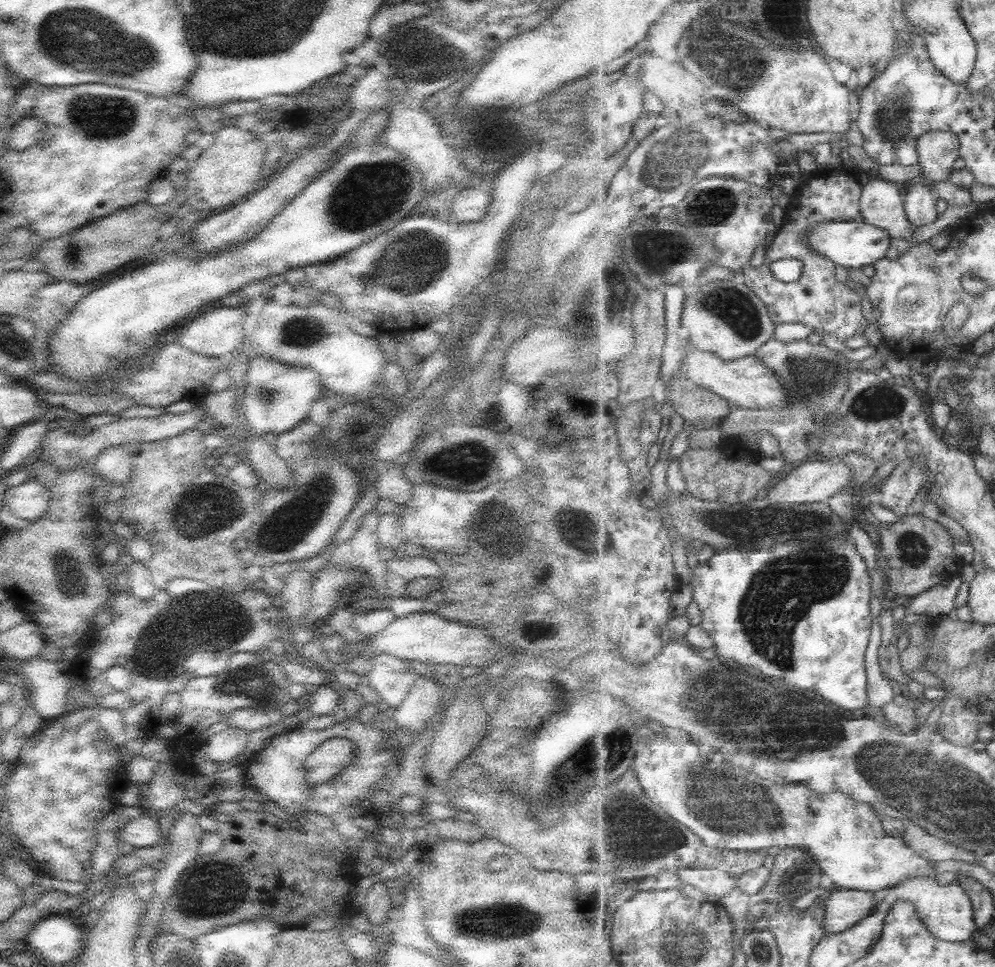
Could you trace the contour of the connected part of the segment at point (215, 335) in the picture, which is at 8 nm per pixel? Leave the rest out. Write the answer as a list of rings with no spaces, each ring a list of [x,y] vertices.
[[[218,306],[216,310],[210,310],[198,317],[195,321],[187,322],[184,330],[173,337],[182,347],[191,352],[210,357],[225,358],[233,354],[242,344],[246,332],[244,331],[244,311],[236,309],[236,306]]]

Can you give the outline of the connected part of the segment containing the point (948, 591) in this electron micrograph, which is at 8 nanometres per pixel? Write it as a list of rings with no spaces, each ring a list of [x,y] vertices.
[[[962,571],[951,580],[946,580],[943,588],[930,588],[918,596],[914,596],[908,602],[907,616],[909,620],[919,615],[927,614],[935,620],[948,617],[950,612],[956,610],[958,590],[964,584]]]

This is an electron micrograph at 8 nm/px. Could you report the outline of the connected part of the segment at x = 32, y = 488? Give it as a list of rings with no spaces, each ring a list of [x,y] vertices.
[[[35,480],[8,487],[3,495],[3,507],[8,507],[10,513],[22,520],[36,520],[46,512],[51,499],[51,492]]]

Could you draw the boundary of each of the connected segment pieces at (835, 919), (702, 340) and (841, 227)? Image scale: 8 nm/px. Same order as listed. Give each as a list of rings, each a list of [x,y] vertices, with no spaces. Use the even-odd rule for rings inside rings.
[[[841,889],[828,894],[826,906],[826,937],[854,928],[878,908],[876,893]]]
[[[731,281],[705,283],[700,290],[689,291],[682,324],[689,331],[694,347],[712,352],[726,361],[757,355],[758,350],[766,346],[766,343],[770,342],[770,339],[773,339],[777,334],[777,323],[765,301],[744,283],[736,284],[736,282]]]
[[[864,220],[830,222],[814,226],[806,232],[805,244],[826,259],[848,269],[863,269],[886,259],[892,247],[892,237],[886,229],[867,224]]]

